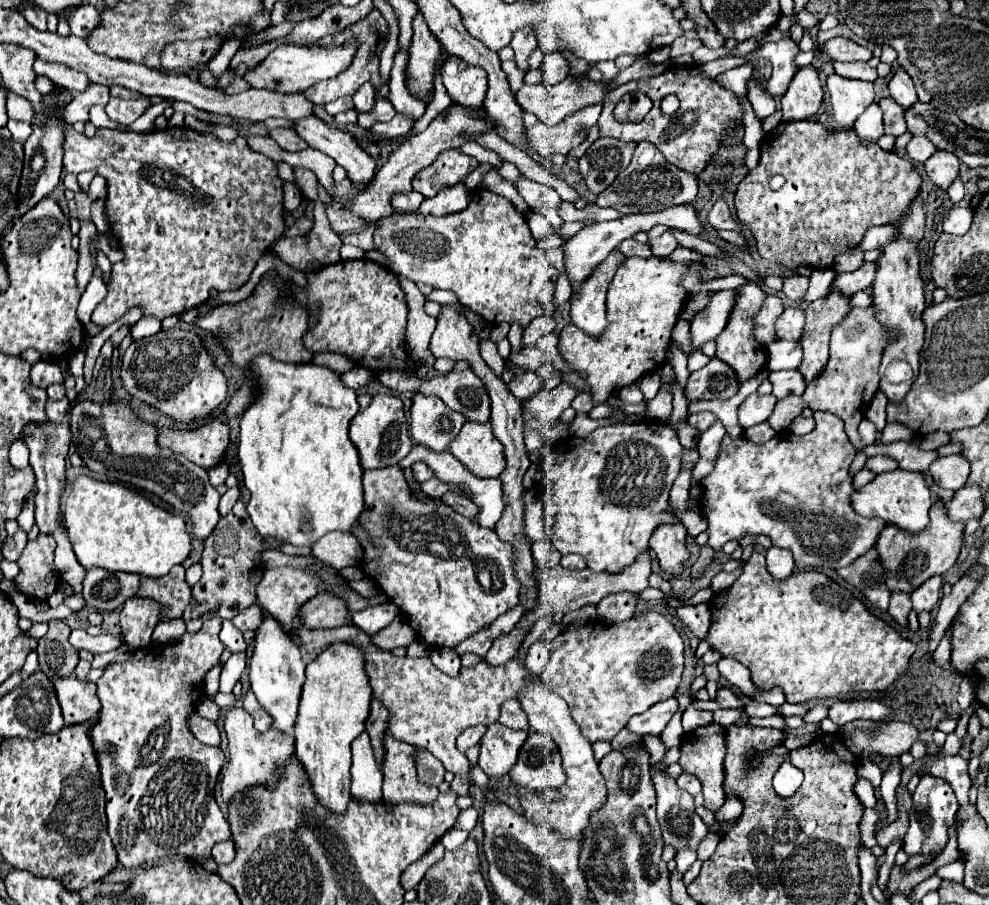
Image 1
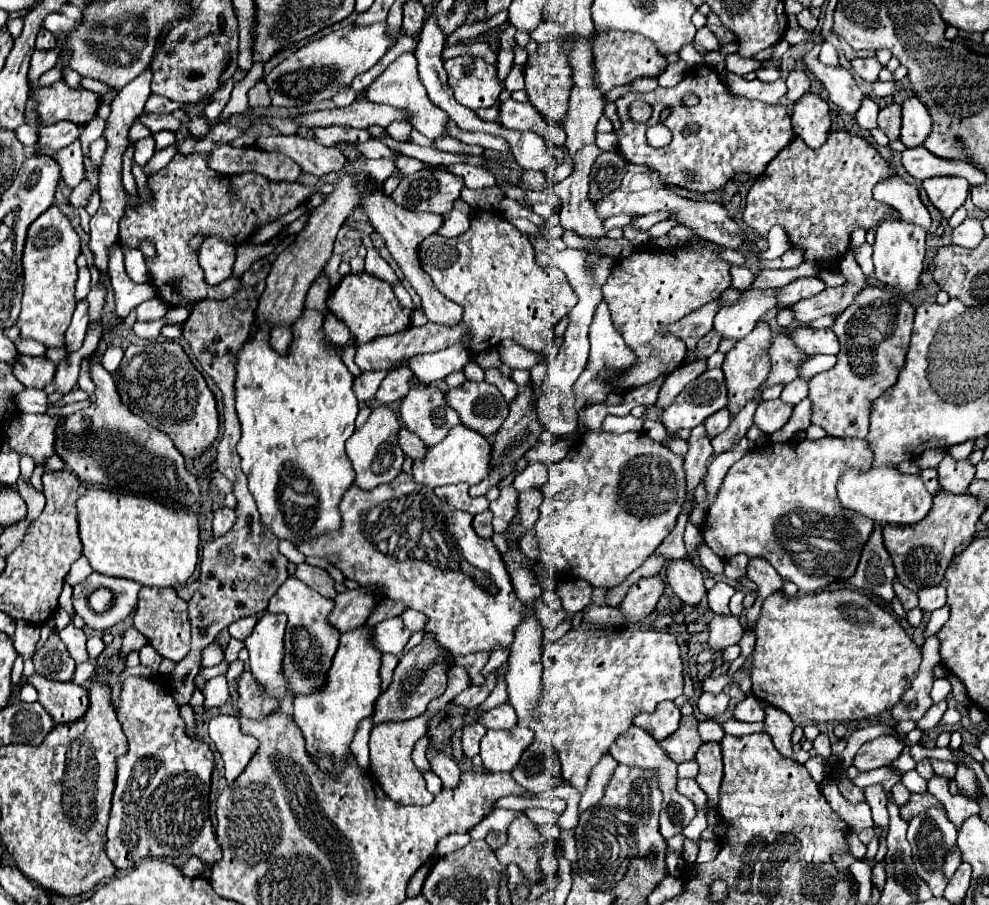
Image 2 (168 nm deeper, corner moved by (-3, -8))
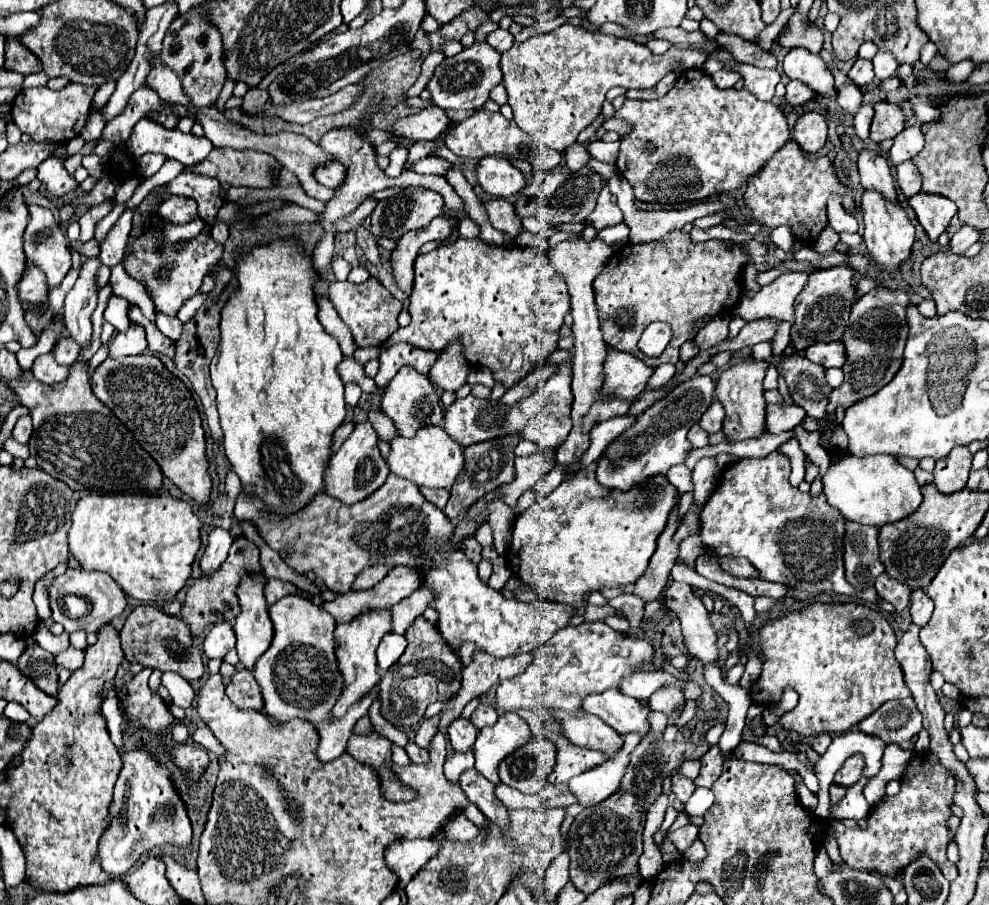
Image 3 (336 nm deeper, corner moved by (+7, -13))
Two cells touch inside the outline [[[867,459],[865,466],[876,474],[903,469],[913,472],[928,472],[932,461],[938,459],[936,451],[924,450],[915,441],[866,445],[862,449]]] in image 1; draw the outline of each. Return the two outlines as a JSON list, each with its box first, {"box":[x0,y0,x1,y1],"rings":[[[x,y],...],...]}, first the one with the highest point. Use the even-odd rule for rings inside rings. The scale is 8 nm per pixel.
[{"box":[862,441,938,472],"rings":[[[895,441],[894,443],[866,445],[862,449],[866,457],[889,456],[898,463],[898,468],[913,472],[928,472],[932,461],[938,459],[936,451],[924,450],[915,441]]]},{"box":[865,455,898,474],"rings":[[[874,455],[867,457],[865,466],[874,471],[876,474],[892,471],[898,469],[898,463],[895,459],[886,455]]]}]

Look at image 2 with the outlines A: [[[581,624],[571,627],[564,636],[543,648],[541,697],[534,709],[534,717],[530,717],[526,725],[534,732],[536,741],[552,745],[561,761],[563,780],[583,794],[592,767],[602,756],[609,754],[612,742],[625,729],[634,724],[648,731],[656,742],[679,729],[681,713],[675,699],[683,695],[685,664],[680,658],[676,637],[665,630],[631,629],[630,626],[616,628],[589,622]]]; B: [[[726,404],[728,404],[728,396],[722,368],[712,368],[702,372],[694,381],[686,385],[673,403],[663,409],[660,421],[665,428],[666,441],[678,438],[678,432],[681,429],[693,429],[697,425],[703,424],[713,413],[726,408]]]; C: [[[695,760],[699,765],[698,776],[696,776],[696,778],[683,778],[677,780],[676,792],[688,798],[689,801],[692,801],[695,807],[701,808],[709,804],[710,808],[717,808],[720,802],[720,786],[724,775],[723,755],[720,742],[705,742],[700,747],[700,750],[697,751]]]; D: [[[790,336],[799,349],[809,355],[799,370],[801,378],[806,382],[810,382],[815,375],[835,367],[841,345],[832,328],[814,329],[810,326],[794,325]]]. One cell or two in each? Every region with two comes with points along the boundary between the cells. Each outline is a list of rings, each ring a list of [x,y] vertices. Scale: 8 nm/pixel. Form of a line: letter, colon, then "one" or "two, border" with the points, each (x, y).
A: two, border (674, 701), (671, 699), (662, 700), (651, 711), (638, 712), (632, 718), (633, 723)
B: one
C: two, border (695, 778), (697, 784), (706, 795), (708, 803)
D: two, border (809, 356), (816, 353), (834, 354), (836, 356)

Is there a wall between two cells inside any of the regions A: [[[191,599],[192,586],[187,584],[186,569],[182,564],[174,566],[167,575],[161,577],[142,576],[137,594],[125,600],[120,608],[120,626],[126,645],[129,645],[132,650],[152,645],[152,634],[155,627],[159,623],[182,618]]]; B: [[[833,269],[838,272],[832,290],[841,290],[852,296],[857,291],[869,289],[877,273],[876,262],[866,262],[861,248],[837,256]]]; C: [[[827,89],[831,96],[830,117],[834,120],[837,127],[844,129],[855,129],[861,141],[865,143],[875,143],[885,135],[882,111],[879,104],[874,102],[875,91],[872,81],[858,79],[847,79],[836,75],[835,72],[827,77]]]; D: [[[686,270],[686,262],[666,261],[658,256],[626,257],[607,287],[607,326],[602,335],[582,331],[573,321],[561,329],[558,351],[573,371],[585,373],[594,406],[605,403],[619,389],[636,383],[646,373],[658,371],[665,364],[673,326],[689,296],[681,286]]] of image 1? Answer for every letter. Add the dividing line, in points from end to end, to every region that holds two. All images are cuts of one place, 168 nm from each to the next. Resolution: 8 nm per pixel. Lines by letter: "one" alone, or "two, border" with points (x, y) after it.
A: two, border (136, 594), (139, 596), (149, 596), (163, 603), (165, 607), (162, 621)
B: two, border (865, 262), (858, 268), (838, 273)
C: two, border (873, 101), (858, 117), (852, 128)
D: one

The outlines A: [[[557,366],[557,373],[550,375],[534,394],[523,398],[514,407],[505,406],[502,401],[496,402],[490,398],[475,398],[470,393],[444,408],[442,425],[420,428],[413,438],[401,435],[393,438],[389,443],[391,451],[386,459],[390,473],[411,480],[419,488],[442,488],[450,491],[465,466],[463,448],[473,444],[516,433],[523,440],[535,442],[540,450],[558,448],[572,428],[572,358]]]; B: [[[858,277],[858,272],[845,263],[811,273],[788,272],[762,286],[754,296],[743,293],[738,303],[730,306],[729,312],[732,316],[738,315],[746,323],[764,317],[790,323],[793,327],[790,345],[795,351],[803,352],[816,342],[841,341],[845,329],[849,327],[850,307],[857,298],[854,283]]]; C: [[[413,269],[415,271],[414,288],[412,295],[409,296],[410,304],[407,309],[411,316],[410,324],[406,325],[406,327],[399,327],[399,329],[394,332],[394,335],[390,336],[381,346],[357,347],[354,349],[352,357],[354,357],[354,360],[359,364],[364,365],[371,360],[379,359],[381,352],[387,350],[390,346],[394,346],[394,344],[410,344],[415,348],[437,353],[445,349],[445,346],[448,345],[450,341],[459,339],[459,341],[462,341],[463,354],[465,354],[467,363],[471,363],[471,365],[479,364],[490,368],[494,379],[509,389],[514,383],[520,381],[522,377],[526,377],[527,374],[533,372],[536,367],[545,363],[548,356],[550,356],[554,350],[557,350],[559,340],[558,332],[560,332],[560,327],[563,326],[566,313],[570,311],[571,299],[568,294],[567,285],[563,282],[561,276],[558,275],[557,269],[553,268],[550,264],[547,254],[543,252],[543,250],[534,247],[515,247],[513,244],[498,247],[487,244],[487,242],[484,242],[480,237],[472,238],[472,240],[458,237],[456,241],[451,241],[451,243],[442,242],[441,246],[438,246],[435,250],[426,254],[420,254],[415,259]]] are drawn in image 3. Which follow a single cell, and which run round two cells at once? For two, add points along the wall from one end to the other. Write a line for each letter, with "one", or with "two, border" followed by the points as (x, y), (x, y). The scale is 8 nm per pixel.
A: two, border (442, 425), (443, 429), (463, 447)
B: two, border (809, 273), (805, 284), (794, 300), (793, 326)
C: one

